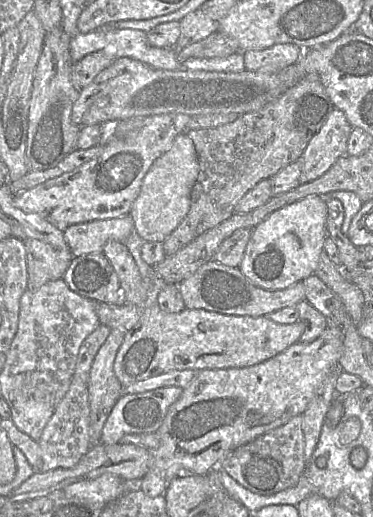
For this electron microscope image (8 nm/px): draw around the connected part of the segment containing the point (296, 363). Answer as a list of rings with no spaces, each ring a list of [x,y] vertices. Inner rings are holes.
[[[327,327],[327,329],[314,341],[309,343],[296,342],[283,352],[261,363],[242,368],[203,369],[198,371],[192,381],[183,389],[181,396],[169,407],[162,425],[155,432],[158,433],[160,444],[156,450],[150,450],[153,454],[151,470],[159,471],[162,479],[166,483],[169,483],[172,479],[177,477],[177,473],[181,469],[190,470],[194,475],[205,475],[211,469],[217,468],[222,459],[237,447],[249,443],[259,436],[284,425],[294,416],[302,415],[314,397],[319,393],[319,390],[322,388],[329,373],[336,372],[336,367],[340,364],[342,352],[343,333],[338,328]]]

